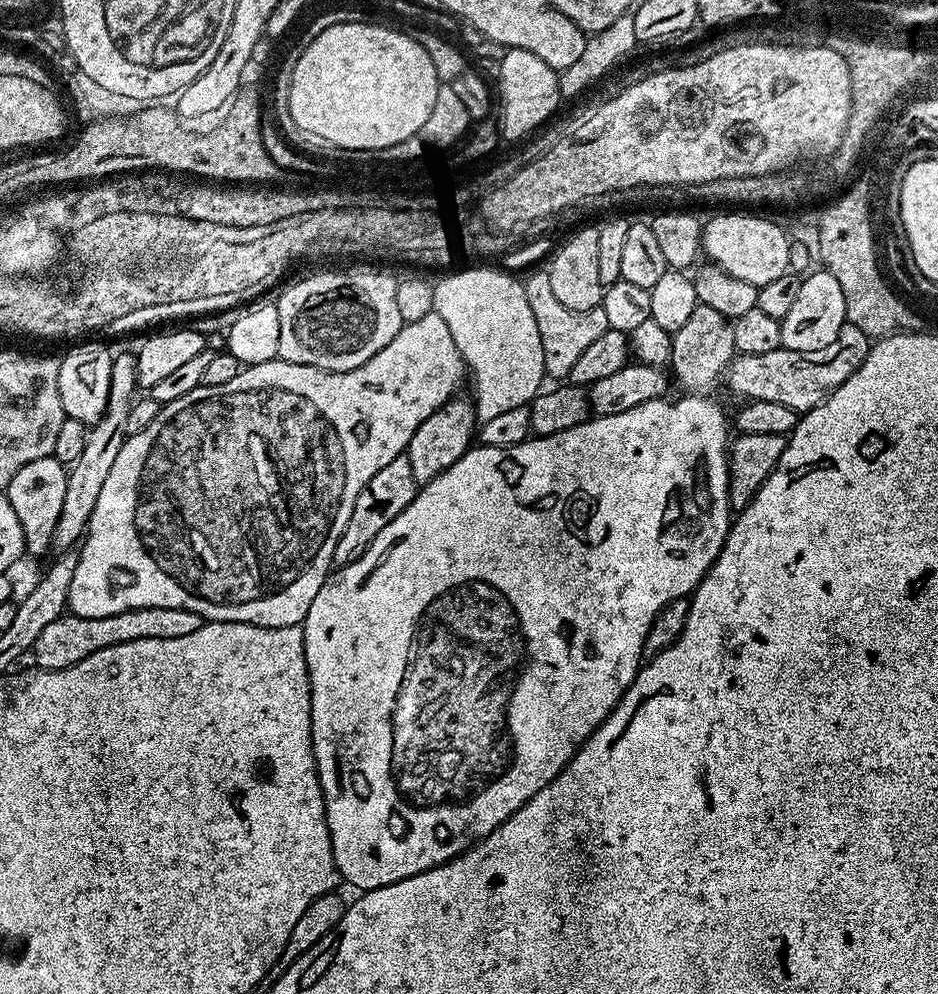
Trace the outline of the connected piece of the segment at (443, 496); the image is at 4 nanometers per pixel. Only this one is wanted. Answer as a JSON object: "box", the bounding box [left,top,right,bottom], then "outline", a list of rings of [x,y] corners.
{"box":[302,396,734,890],"outline":[[[684,396],[673,404],[668,401],[668,398],[661,398],[642,402],[642,406],[634,406],[630,410],[622,410],[622,414],[592,416],[570,430],[562,430],[562,434],[529,438],[514,446],[505,448],[495,448],[489,444],[473,446],[462,454],[462,458],[458,458],[458,462],[454,462],[454,466],[438,474],[438,478],[434,478],[429,484],[423,485],[410,502],[410,506],[406,506],[406,510],[402,510],[402,514],[398,514],[394,522],[385,526],[382,534],[378,534],[378,538],[370,542],[370,546],[357,560],[337,567],[324,581],[322,590],[318,590],[314,602],[310,602],[310,610],[302,625],[308,685],[312,691],[310,698],[312,749],[316,759],[316,773],[320,779],[320,789],[324,795],[324,812],[328,815],[328,829],[332,839],[332,857],[336,863],[336,871],[343,879],[345,876],[354,887],[360,888],[356,890],[390,886],[402,878],[422,874],[448,860],[453,860],[476,841],[483,840],[499,824],[506,822],[510,814],[514,814],[527,800],[534,798],[538,790],[545,788],[572,761],[576,751],[588,741],[590,734],[594,734],[597,726],[612,713],[614,706],[618,706],[622,694],[626,694],[626,690],[640,672],[642,661],[645,659],[646,634],[650,634],[650,626],[654,618],[660,613],[662,606],[674,602],[674,598],[691,597],[702,582],[702,578],[710,570],[712,563],[718,558],[728,537],[728,530],[732,527],[734,513],[728,501],[728,454],[730,451],[728,428],[730,432],[729,417],[728,420],[724,417],[723,410],[714,401],[707,400],[704,396]]]}

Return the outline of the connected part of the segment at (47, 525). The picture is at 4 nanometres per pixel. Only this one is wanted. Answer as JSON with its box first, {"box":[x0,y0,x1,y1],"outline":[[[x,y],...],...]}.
{"box":[6,456,68,552],"outline":[[[55,456],[38,458],[34,462],[26,462],[14,478],[10,478],[6,495],[10,506],[14,506],[14,514],[18,514],[18,522],[22,522],[22,540],[36,552],[49,551],[52,548],[54,526],[58,526],[58,514],[62,514],[62,498],[66,498],[68,485],[68,468],[58,462]]]}

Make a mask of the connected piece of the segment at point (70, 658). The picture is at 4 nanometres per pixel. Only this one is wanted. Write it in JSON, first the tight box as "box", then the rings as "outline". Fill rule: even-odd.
{"box":[31,606,201,670],"outline":[[[150,606],[138,610],[126,610],[122,614],[110,614],[110,618],[82,618],[71,614],[63,614],[34,642],[31,655],[36,656],[35,667],[62,670],[66,666],[74,666],[82,662],[82,658],[90,658],[98,650],[106,650],[106,646],[118,646],[122,642],[134,642],[138,638],[183,638],[185,634],[194,634],[201,626],[201,618],[190,610],[170,610],[170,606]]]}

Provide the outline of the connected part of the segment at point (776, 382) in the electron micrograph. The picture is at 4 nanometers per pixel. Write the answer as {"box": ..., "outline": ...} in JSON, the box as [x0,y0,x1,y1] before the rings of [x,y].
{"box":[726,322,870,414],"outline":[[[845,322],[838,330],[838,338],[823,350],[790,350],[786,347],[769,350],[767,354],[737,354],[726,369],[726,380],[745,401],[782,402],[798,414],[818,406],[830,393],[838,390],[862,362],[870,347],[870,337],[862,334],[858,326]]]}

